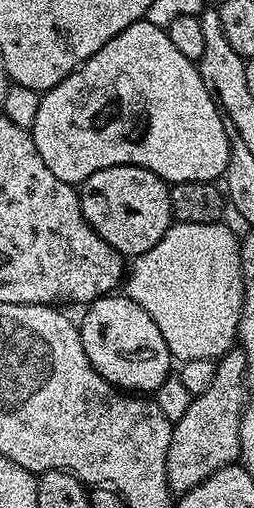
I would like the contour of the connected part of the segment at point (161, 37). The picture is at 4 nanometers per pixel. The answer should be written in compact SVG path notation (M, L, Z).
M146 19L134 21L129 27L125 27L125 31L121 31L116 37L109 39L109 43L105 43L105 47L101 47L101 51L93 54L84 65L74 69L64 81L57 83L57 87L46 90L40 96L35 121L29 128L41 159L45 159L45 167L49 167L49 171L53 171L53 175L57 175L57 179L74 186L89 179L89 175L114 165L140 165L153 171L162 181L168 183L176 181L218 182L226 174L227 164L231 161L231 144L227 138L225 127L221 123L221 115L215 109L213 99L201 79L196 62L181 55L181 51L177 51L177 47L173 47L166 28L155 26Z

